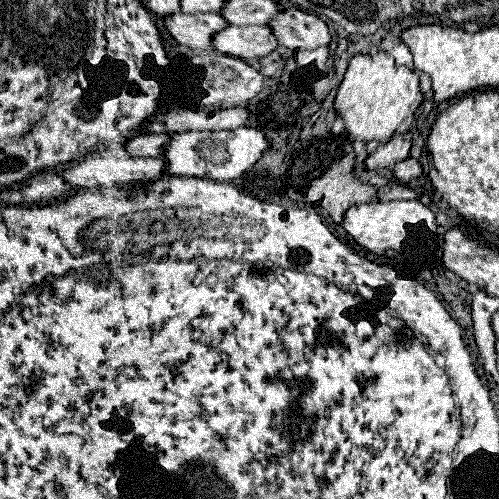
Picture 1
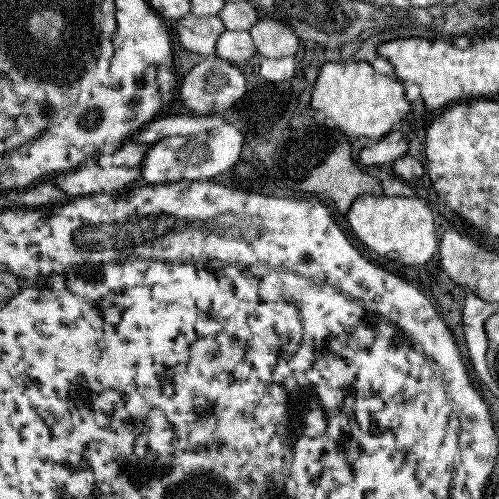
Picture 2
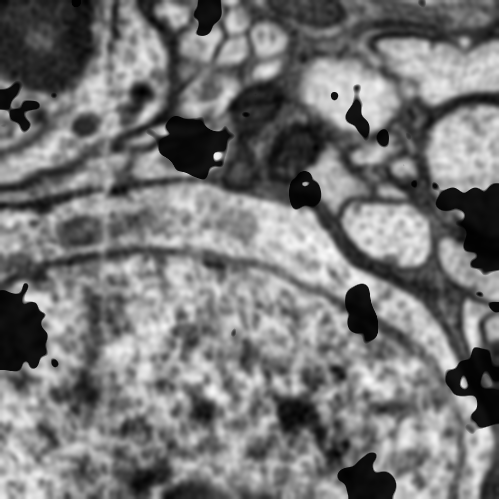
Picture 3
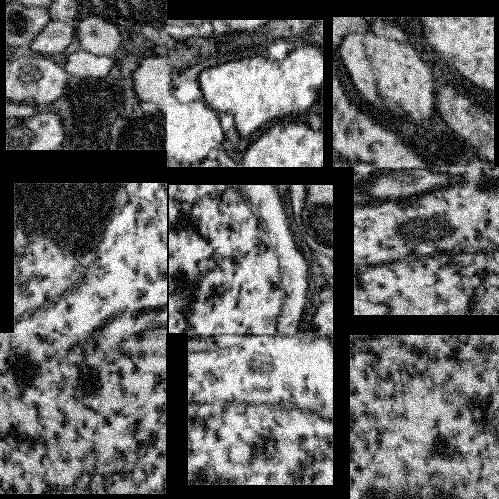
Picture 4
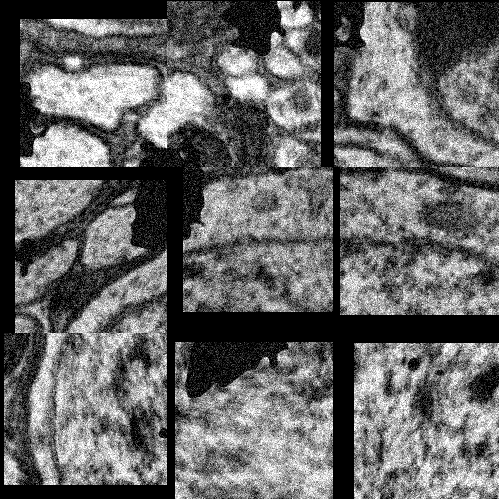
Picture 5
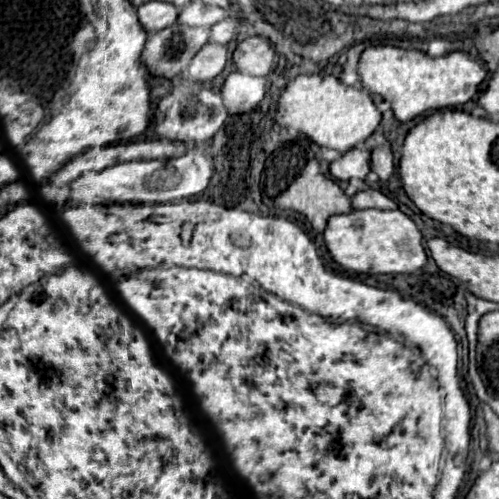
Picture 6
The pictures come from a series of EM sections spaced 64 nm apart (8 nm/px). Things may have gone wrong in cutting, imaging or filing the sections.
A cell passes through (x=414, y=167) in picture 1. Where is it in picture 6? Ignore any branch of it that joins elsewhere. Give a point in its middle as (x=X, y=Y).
(x=382, y=159)

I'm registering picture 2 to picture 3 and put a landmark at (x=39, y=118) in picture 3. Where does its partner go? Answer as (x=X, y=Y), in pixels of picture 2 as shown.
(x=42, y=113)

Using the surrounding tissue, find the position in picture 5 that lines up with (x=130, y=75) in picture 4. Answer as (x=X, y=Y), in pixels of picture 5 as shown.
(x=207, y=90)

